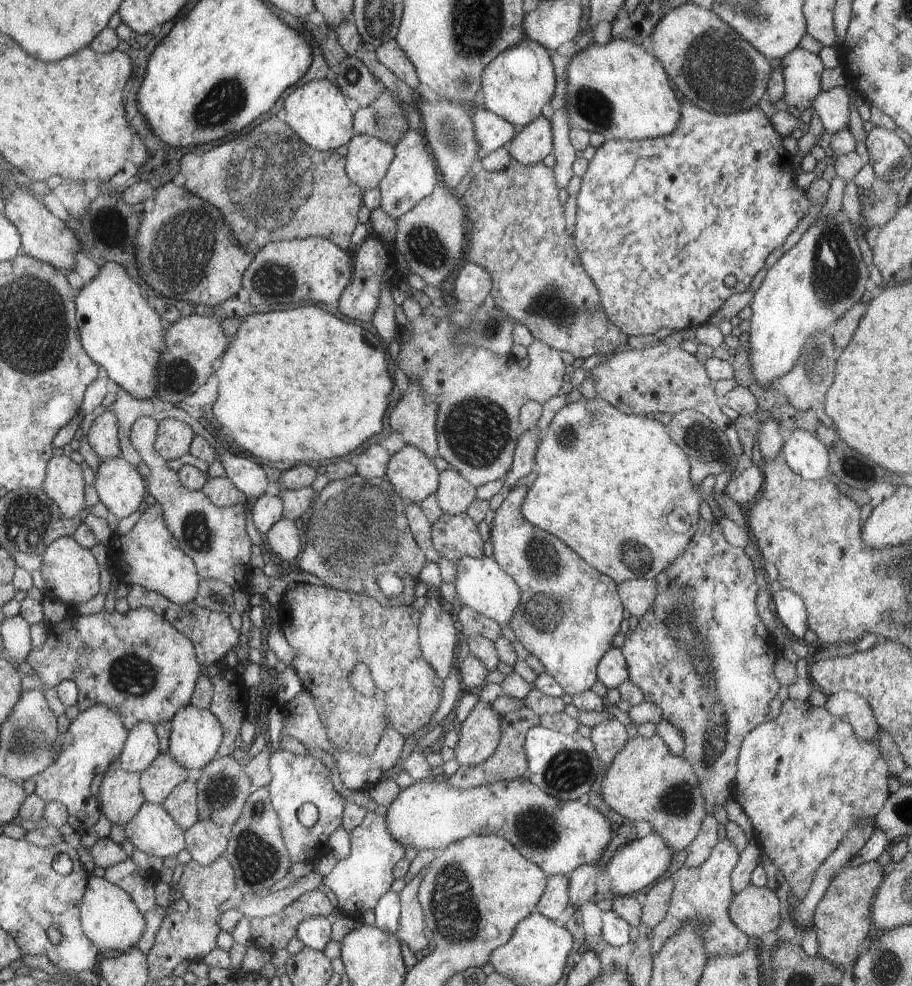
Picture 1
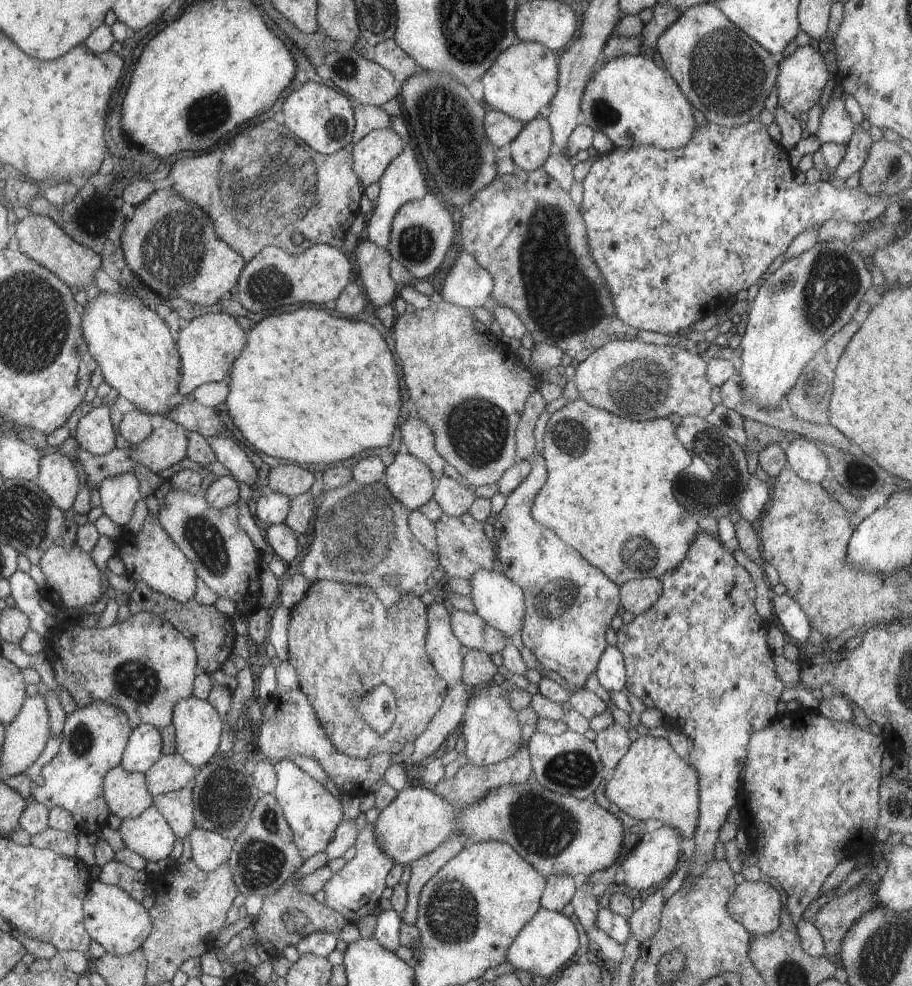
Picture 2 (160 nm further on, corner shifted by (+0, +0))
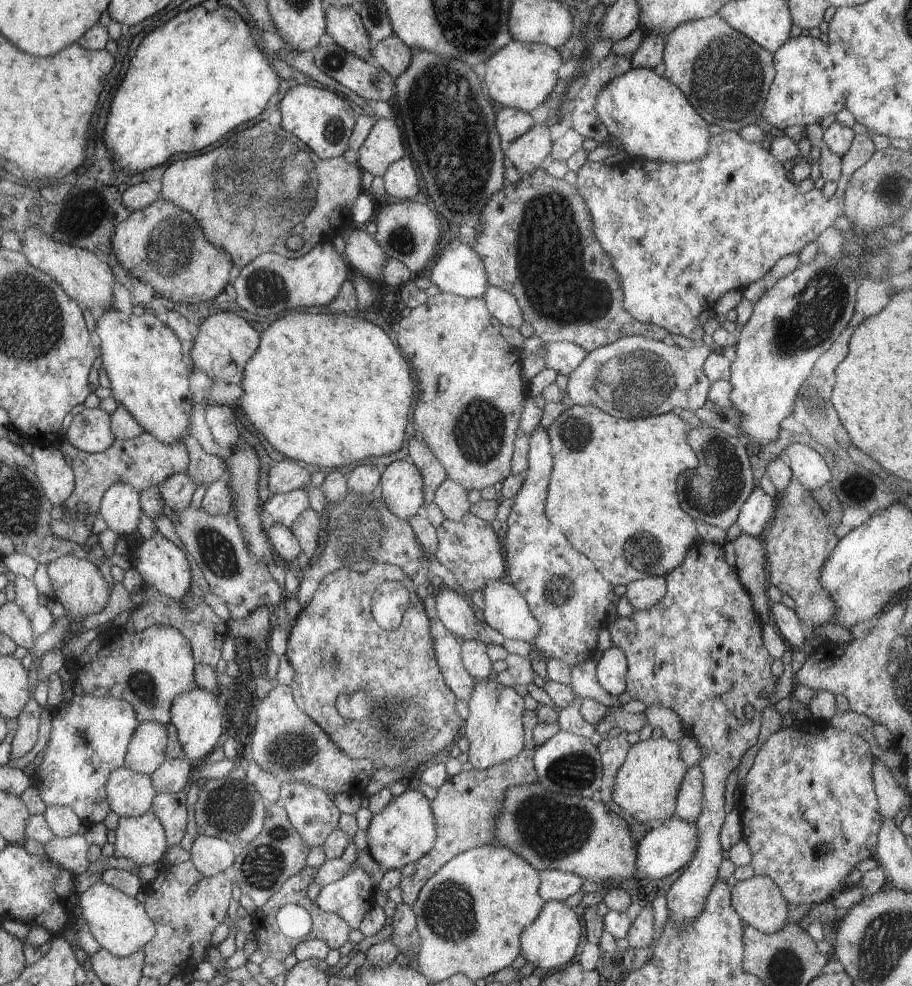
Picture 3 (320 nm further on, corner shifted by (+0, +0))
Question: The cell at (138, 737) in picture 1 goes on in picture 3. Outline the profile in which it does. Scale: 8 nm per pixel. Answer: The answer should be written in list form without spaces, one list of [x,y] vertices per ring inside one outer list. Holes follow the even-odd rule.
[[[142,721],[127,748],[124,767],[151,775],[166,760],[169,738],[165,724]]]

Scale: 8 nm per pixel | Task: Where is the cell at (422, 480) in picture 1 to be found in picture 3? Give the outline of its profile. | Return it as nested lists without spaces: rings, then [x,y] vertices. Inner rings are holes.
[[[393,461],[381,474],[382,500],[397,517],[410,520],[424,506],[423,478],[416,465]]]

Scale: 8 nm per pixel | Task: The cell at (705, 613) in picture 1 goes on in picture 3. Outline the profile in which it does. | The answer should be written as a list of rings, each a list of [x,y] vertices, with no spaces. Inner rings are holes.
[[[697,541],[692,547],[688,548],[685,559],[682,564],[675,568],[673,571],[668,572],[666,576],[663,576],[667,582],[666,596],[659,603],[656,603],[652,608],[642,609],[641,611],[634,610],[632,616],[621,617],[617,616],[613,623],[607,623],[612,644],[614,647],[621,648],[625,654],[627,660],[627,677],[626,677],[626,690],[630,693],[633,700],[640,700],[649,707],[652,705],[662,705],[672,709],[677,715],[680,715],[682,724],[686,734],[695,738],[701,746],[701,753],[703,759],[699,762],[702,769],[703,780],[703,801],[702,812],[696,819],[695,825],[698,829],[699,845],[694,853],[694,856],[687,862],[688,866],[682,875],[671,885],[666,897],[668,912],[671,918],[678,923],[690,923],[704,910],[705,901],[707,900],[708,893],[712,890],[713,884],[716,884],[718,878],[718,868],[723,861],[722,847],[719,841],[719,834],[726,816],[726,800],[724,799],[724,789],[726,786],[726,779],[728,775],[738,764],[740,764],[740,758],[744,755],[746,750],[757,743],[758,735],[761,729],[762,711],[770,705],[769,695],[773,694],[774,689],[778,683],[778,679],[772,674],[771,666],[775,659],[769,655],[766,647],[763,643],[763,626],[753,609],[753,604],[747,590],[740,582],[737,570],[726,563],[724,559],[723,547],[715,544],[706,544]]]

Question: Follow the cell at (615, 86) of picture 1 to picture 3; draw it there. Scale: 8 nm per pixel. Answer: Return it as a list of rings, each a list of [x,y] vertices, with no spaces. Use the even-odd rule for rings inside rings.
[[[630,69],[611,80],[598,94],[595,109],[610,136],[619,140],[624,157],[665,163],[691,163],[709,151],[712,137],[710,125],[696,112],[680,88],[667,78],[655,74],[652,69]]]

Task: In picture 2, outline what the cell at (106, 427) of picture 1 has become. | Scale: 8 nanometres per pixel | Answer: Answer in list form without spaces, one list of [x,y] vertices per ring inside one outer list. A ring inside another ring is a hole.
[[[107,405],[93,408],[85,417],[79,416],[72,424],[74,438],[79,445],[96,455],[105,455],[114,450],[116,430]]]

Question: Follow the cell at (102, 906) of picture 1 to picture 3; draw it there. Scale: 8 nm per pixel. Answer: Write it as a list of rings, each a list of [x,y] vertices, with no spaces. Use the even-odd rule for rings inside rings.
[[[102,880],[90,885],[90,888],[78,897],[92,936],[103,949],[107,949],[117,957],[127,957],[142,950],[146,944],[151,942],[158,930],[155,921],[148,918],[149,913],[144,910],[144,906],[138,902],[136,897],[120,892],[120,889],[104,884]]]

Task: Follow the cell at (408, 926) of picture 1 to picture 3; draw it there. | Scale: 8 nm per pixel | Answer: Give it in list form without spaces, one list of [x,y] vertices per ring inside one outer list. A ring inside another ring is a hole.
[[[526,709],[522,715],[525,729],[525,743],[518,756],[499,762],[484,770],[471,769],[451,776],[437,790],[438,796],[431,802],[431,809],[436,819],[436,838],[430,852],[418,860],[401,868],[399,884],[404,903],[412,906],[424,883],[434,876],[444,864],[468,849],[484,845],[492,845],[496,838],[497,816],[501,811],[505,794],[510,787],[516,785],[532,785],[538,782],[538,773],[533,761],[536,746],[533,741],[533,728],[539,723],[535,711]]]

